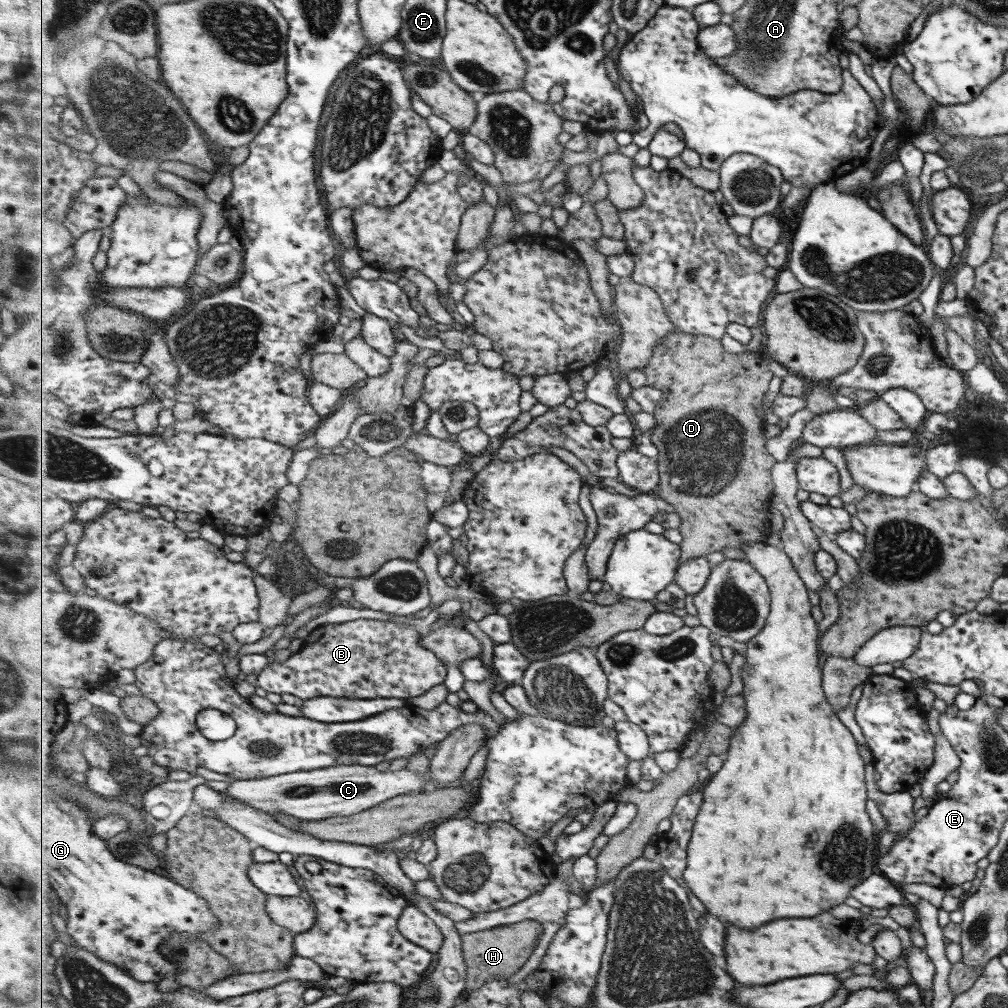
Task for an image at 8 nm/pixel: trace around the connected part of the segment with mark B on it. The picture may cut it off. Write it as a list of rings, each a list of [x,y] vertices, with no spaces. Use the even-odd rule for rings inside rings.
[[[355,619],[344,623],[321,625],[304,639],[301,649],[287,660],[273,660],[256,678],[256,684],[266,692],[292,694],[299,700],[320,696],[354,699],[408,699],[427,694],[429,688],[445,684],[448,669],[428,648],[420,645],[419,631],[403,623],[375,619]]]

